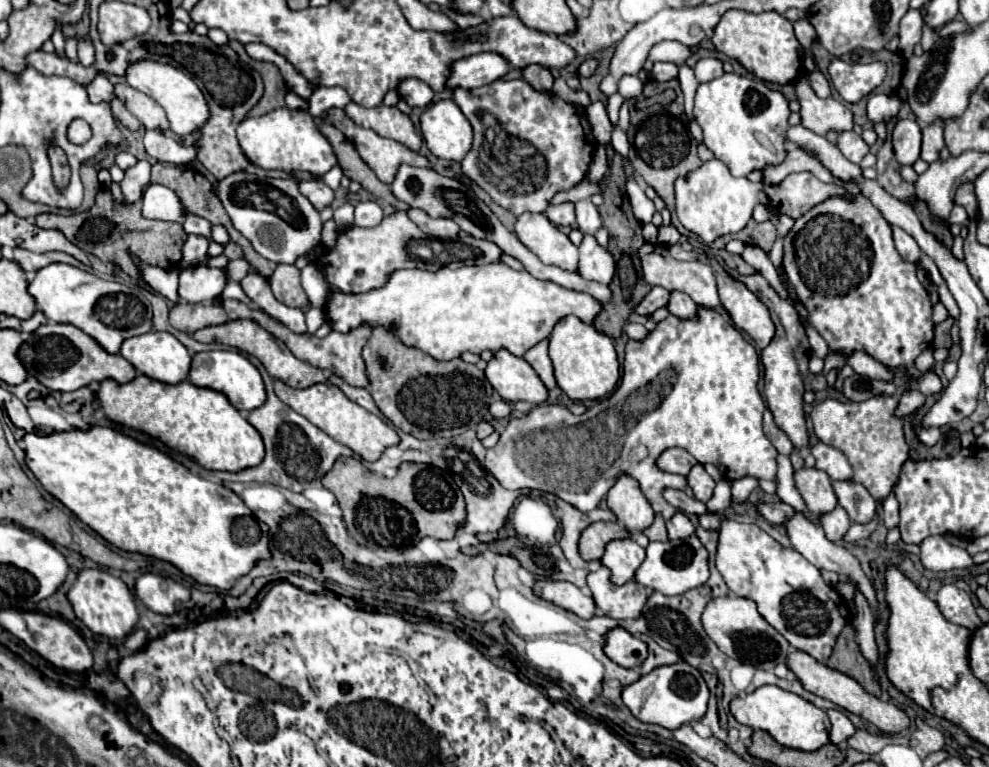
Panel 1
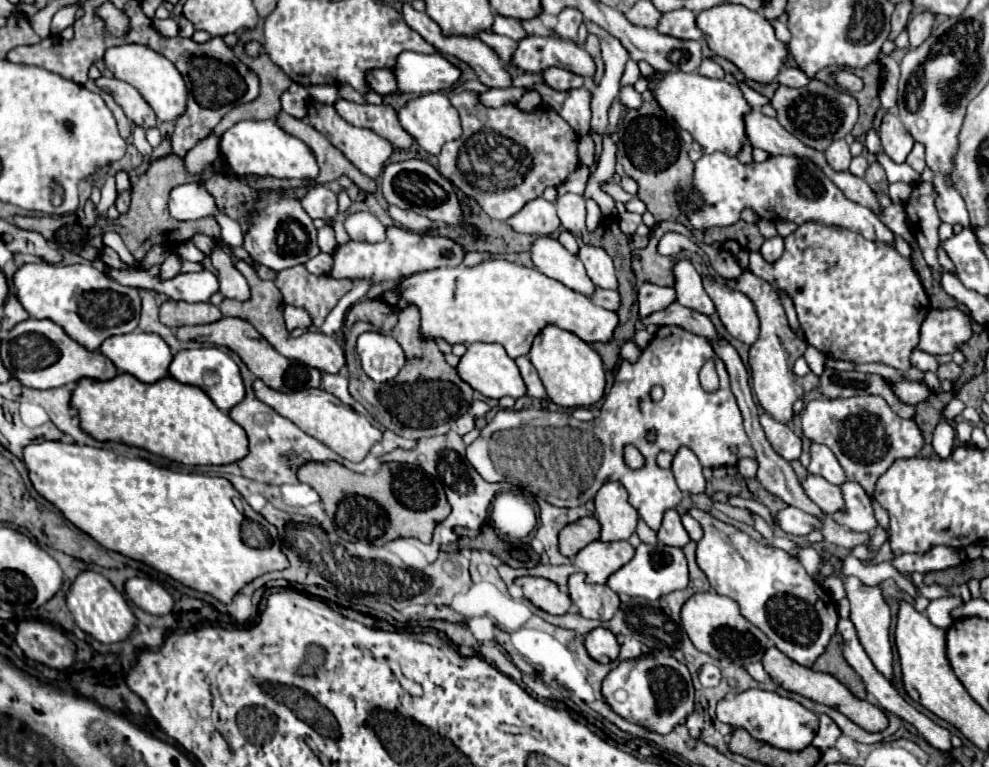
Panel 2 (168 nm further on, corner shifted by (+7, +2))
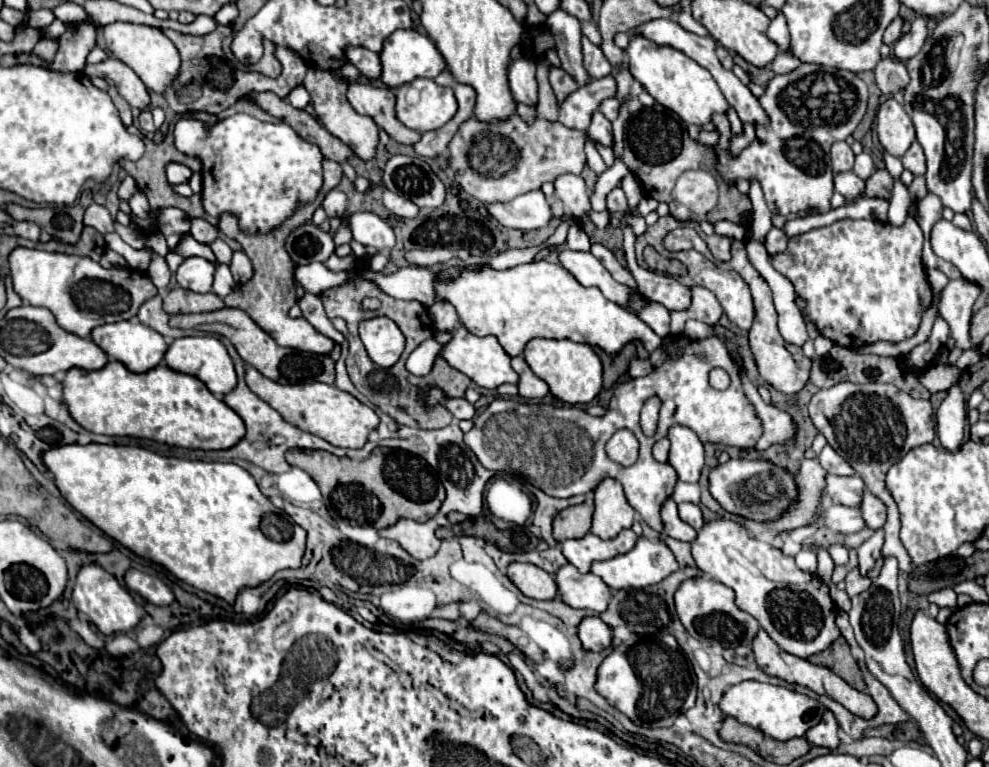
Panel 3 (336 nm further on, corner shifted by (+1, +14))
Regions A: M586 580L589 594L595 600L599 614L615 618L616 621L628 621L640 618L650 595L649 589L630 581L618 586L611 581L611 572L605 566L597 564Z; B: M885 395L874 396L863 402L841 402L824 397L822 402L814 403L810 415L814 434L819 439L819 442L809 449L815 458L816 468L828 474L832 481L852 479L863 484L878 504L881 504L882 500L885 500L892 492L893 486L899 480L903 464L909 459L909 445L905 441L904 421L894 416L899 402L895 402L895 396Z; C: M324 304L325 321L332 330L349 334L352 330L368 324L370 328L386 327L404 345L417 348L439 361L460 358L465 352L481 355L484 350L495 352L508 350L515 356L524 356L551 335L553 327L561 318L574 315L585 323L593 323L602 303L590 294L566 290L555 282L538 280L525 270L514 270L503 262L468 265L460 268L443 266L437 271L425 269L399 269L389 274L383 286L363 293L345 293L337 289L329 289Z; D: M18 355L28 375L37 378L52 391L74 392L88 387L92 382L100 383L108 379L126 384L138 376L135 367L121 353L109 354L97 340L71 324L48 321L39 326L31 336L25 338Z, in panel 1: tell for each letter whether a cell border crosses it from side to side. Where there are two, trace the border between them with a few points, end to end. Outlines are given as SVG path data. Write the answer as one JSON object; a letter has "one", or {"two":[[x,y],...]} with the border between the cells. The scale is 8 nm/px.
{"A":"one","B":{"two":[[819,441],[833,445],[845,456],[852,470],[852,478]]},"C":"one","D":"one"}

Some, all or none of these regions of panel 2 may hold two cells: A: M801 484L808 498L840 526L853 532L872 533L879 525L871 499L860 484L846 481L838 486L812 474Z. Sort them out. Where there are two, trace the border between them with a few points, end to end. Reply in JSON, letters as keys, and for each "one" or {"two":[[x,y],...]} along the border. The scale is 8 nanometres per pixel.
{"A":{"two":[[840,486],[844,505],[831,517]]}}

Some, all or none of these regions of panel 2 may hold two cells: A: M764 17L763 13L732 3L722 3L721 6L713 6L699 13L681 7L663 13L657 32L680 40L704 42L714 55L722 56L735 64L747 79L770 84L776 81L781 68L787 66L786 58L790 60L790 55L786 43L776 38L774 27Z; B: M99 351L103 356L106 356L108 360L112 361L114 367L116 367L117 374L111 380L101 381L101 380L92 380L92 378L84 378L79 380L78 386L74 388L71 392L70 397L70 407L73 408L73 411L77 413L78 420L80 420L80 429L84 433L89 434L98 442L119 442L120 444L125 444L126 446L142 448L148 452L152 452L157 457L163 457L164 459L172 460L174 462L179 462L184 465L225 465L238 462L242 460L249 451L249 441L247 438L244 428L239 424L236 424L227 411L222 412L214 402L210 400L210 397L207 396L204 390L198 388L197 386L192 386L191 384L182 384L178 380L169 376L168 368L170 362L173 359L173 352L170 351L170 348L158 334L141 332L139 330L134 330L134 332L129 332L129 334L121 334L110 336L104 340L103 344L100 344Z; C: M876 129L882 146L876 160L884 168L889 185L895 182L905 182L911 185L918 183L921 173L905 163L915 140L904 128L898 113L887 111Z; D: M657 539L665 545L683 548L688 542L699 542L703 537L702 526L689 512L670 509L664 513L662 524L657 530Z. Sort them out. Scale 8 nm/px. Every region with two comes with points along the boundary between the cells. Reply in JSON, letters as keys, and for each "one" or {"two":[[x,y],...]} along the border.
{"A":{"two":[[697,13],[695,15],[695,25],[702,33],[704,41]]},"B":{"two":[[117,373],[130,373],[137,379],[145,382],[156,381],[168,375]]},"C":{"two":[[881,151],[897,163],[904,163]]},"D":{"two":[[682,512],[680,515],[681,525],[691,540]]}}

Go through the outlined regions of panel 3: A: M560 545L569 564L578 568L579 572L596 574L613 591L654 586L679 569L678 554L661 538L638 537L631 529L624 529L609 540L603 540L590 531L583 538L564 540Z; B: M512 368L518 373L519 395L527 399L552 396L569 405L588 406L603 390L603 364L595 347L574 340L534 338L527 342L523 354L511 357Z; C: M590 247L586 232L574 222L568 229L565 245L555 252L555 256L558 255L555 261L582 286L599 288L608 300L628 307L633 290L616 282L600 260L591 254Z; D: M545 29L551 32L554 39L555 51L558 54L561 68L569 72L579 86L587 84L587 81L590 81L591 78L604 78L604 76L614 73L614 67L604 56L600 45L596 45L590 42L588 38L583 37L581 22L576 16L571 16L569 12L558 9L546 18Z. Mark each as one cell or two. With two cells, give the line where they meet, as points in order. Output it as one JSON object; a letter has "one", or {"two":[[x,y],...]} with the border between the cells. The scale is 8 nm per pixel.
{"A":{"two":[[638,537],[628,551],[610,559],[595,561],[591,565],[591,570]]},"B":{"two":[[523,354],[529,367],[547,385],[550,395]]},"C":{"two":[[564,246],[572,250],[589,251]]},"D":{"two":[[583,37],[580,40],[582,64],[590,78]]}}

